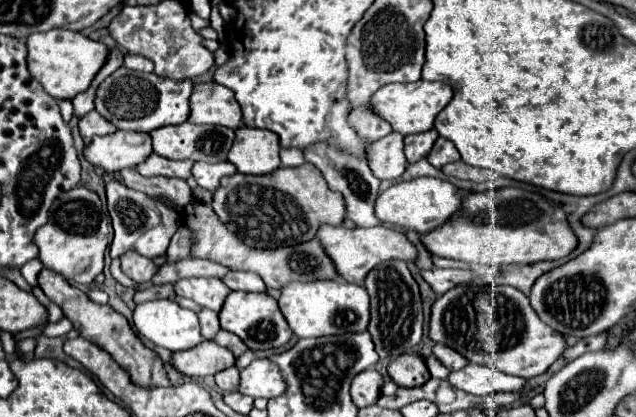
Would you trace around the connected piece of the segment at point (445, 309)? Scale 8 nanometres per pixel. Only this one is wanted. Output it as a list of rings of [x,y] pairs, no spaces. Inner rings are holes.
[[[459,284],[439,296],[431,308],[429,336],[451,346],[469,362],[487,364],[525,380],[543,374],[567,348],[565,336],[541,322],[523,292],[495,284]]]

